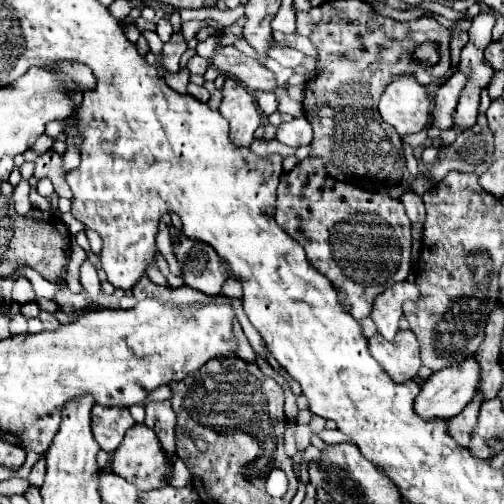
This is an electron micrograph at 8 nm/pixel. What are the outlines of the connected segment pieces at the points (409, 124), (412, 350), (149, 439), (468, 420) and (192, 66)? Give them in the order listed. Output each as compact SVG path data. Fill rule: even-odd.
M398 74L384 88L378 110L384 122L392 124L400 136L406 136L428 126L432 100L412 74Z
M410 330L398 332L392 342L376 334L368 340L368 348L370 354L378 360L378 364L390 374L394 382L412 380L422 366L420 346Z
M134 424L134 428L130 428L126 432L122 444L112 454L110 468L112 468L114 474L126 478L130 484L138 486L140 490L154 490L154 488L160 488L160 486L170 486L172 472L174 472L166 452L160 446L158 434L152 428L148 428L146 424Z
M476 394L474 400L458 416L448 420L448 430L452 432L452 436L456 436L458 444L464 444L464 446L470 444L472 432L474 432L476 422L478 422L480 404L482 404L482 394Z
M194 54L194 56L188 60L186 68L188 68L192 74L204 74L204 72L206 72L206 68L208 68L208 64L210 64L210 60L206 60L206 58L202 58L202 56Z

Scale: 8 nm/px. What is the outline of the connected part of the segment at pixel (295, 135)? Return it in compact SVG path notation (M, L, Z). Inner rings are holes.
M294 118L292 122L278 126L276 140L294 148L308 146L312 142L312 126L306 118Z

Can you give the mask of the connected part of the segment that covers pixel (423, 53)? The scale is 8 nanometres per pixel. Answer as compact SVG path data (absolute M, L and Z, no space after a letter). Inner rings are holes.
M424 44L422 48L418 48L416 56L418 56L418 58L420 58L422 62L428 62L428 64L434 64L434 60L438 58L438 52L436 52L436 48L434 48L432 44Z

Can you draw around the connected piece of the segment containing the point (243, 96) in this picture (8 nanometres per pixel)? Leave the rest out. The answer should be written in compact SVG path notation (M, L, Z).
M226 78L222 94L224 94L224 98L222 98L222 104L220 104L220 114L230 122L232 140L238 146L250 146L252 140L254 140L254 132L260 124L260 112L258 112L258 106L254 102L254 96L248 94L248 90L238 80L232 80L232 78Z

